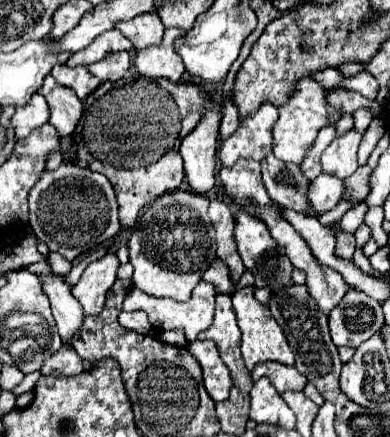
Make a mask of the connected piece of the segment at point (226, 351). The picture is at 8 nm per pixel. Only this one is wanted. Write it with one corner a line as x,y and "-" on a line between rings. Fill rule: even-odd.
217,294
217,308
215,308
215,320
209,330
201,332
199,340
213,340
217,344
217,350
221,354
221,360
231,372
233,384
249,394
253,380
249,370
243,364
239,344
241,344
241,332
235,320
235,312
231,308
231,298
225,294

